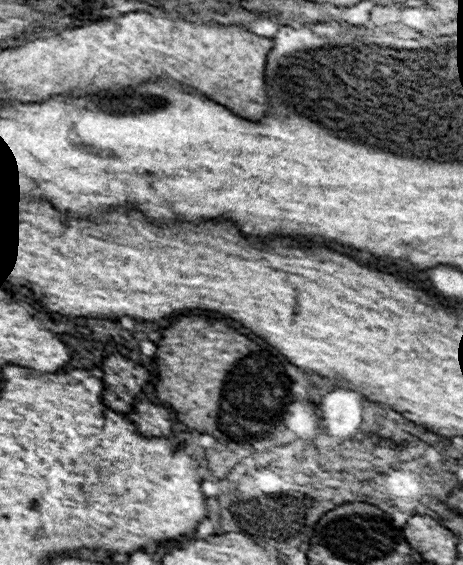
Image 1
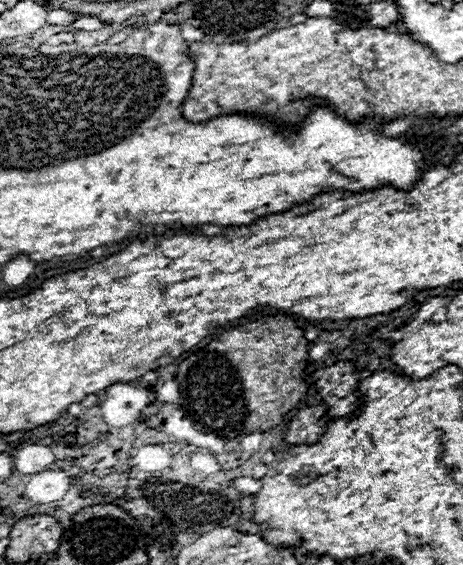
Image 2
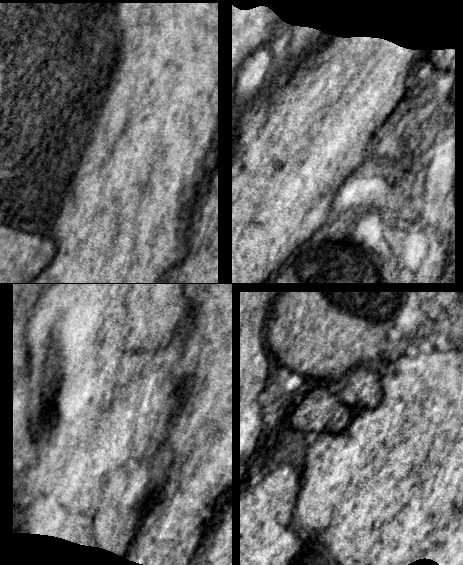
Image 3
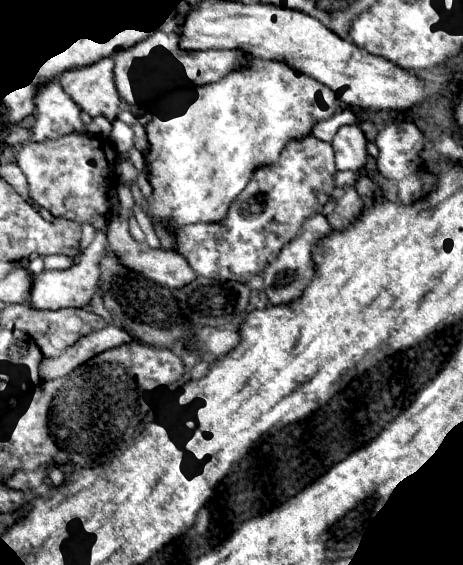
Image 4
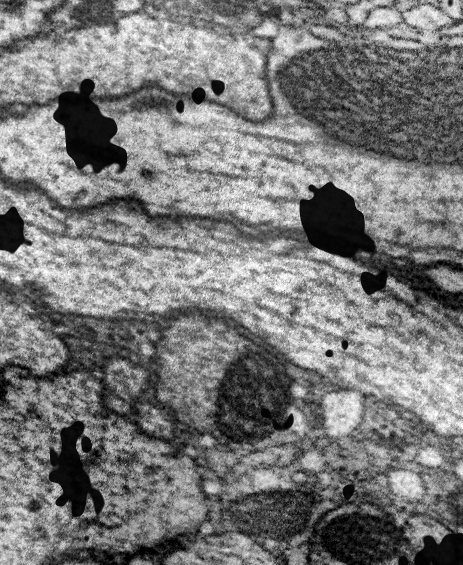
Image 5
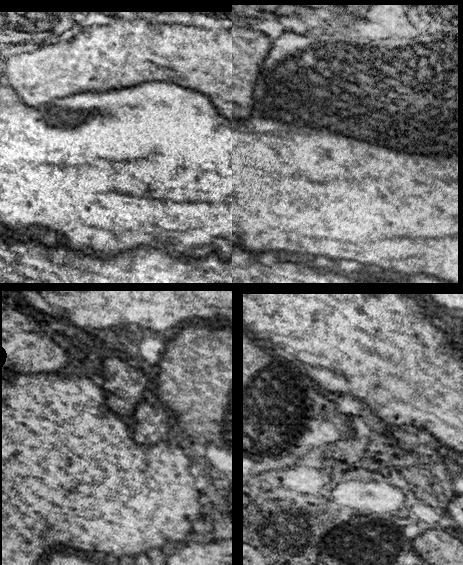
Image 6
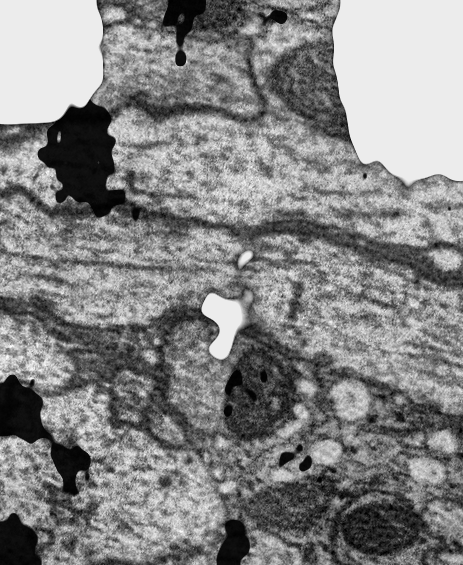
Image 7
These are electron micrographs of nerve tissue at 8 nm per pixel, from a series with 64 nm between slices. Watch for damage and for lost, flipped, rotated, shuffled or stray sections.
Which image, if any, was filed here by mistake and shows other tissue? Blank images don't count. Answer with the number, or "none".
4

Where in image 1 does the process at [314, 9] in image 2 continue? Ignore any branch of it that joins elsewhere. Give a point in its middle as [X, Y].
[115, 3]

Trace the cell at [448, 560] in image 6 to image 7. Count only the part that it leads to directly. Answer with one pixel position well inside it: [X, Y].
[450, 520]

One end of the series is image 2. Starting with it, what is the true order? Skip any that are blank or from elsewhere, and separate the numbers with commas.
2, 7, 5, 1, 3, 6

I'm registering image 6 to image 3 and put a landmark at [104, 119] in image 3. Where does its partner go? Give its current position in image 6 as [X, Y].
[376, 154]

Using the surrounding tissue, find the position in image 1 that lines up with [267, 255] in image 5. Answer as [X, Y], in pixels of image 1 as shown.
[267, 255]

